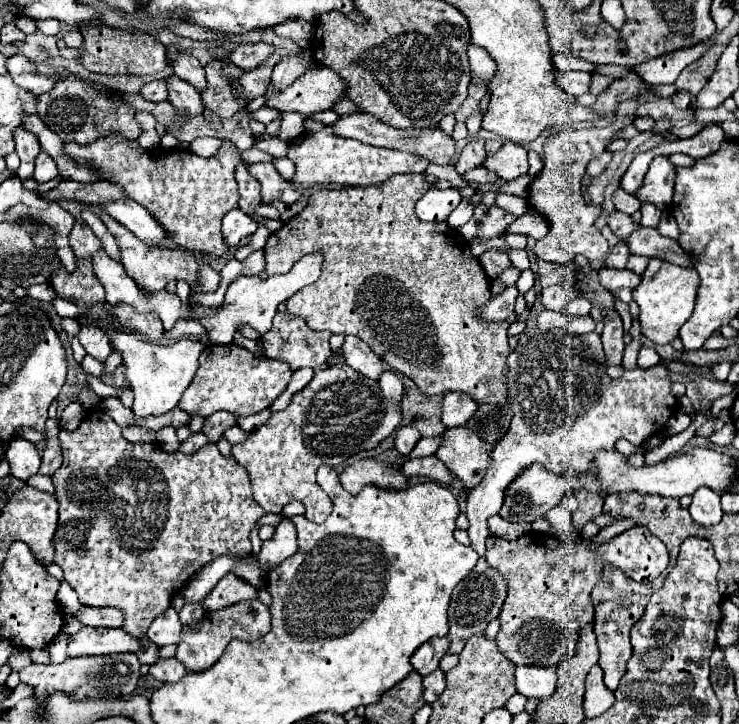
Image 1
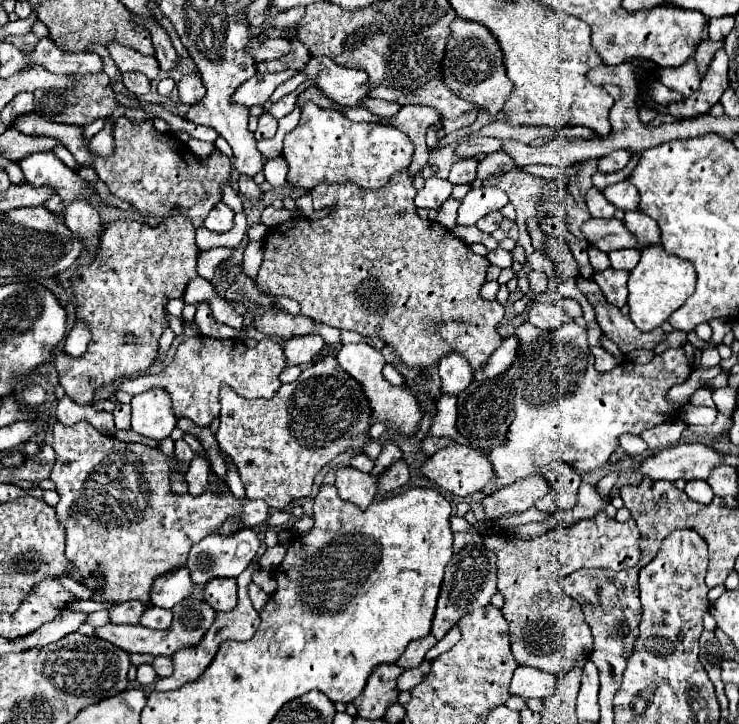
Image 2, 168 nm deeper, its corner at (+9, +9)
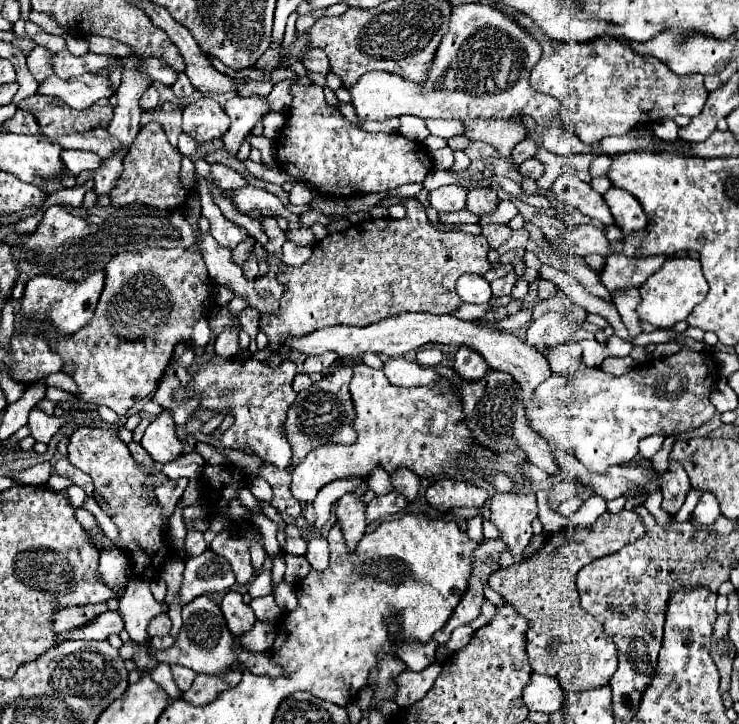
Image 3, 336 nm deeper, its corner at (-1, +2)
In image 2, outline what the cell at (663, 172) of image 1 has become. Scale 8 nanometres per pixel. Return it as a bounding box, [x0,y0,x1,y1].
[603,179,639,211]

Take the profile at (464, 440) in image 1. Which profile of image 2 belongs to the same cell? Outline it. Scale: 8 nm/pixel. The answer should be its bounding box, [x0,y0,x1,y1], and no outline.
[421,443,491,495]

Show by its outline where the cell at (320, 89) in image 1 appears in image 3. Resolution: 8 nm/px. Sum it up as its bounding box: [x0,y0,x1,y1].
[349,4,559,126]

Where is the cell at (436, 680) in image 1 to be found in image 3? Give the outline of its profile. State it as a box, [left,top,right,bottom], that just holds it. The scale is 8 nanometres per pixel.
[395,662,441,708]

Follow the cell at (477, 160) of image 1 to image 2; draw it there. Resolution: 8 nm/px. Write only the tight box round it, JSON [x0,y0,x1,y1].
[447,157,477,185]

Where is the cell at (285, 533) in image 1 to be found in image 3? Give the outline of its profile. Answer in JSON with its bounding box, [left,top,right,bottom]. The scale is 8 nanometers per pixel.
[183,670,241,706]

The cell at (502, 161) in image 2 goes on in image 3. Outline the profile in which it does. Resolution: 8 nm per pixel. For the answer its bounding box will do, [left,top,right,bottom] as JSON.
[519,158,543,180]

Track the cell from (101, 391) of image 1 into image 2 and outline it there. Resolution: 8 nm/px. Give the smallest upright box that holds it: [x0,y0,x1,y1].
[117,335,287,427]

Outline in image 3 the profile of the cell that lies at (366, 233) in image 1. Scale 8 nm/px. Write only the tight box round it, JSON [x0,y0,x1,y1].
[259,198,491,352]

